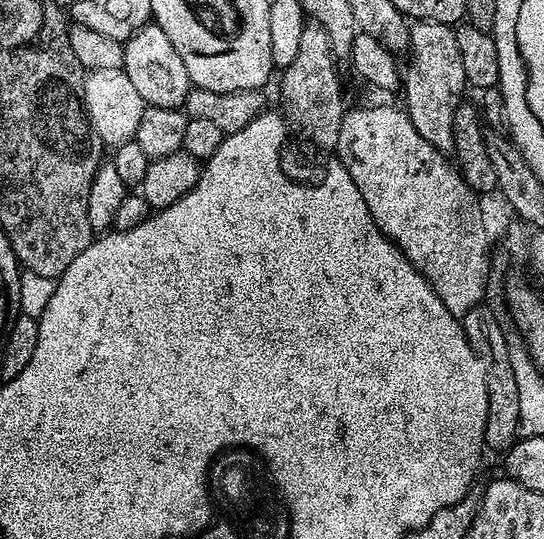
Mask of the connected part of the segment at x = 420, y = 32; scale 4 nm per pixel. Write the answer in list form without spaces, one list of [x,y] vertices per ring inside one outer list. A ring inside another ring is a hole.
[[[421,20],[409,27],[408,43],[412,52],[412,73],[409,76],[407,73],[402,80],[403,107],[410,122],[414,122],[414,130],[418,130],[430,146],[439,152],[451,153],[454,149],[452,127],[461,103],[460,91],[468,84],[466,70],[462,70],[462,58],[458,54],[458,38],[447,24]]]

